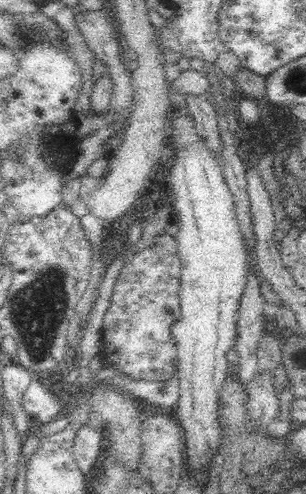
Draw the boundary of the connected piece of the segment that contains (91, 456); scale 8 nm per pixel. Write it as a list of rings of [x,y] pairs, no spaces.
[[[84,424],[77,432],[77,440],[73,444],[73,455],[80,470],[87,476],[96,468],[104,442],[104,430],[92,428],[90,424]]]

